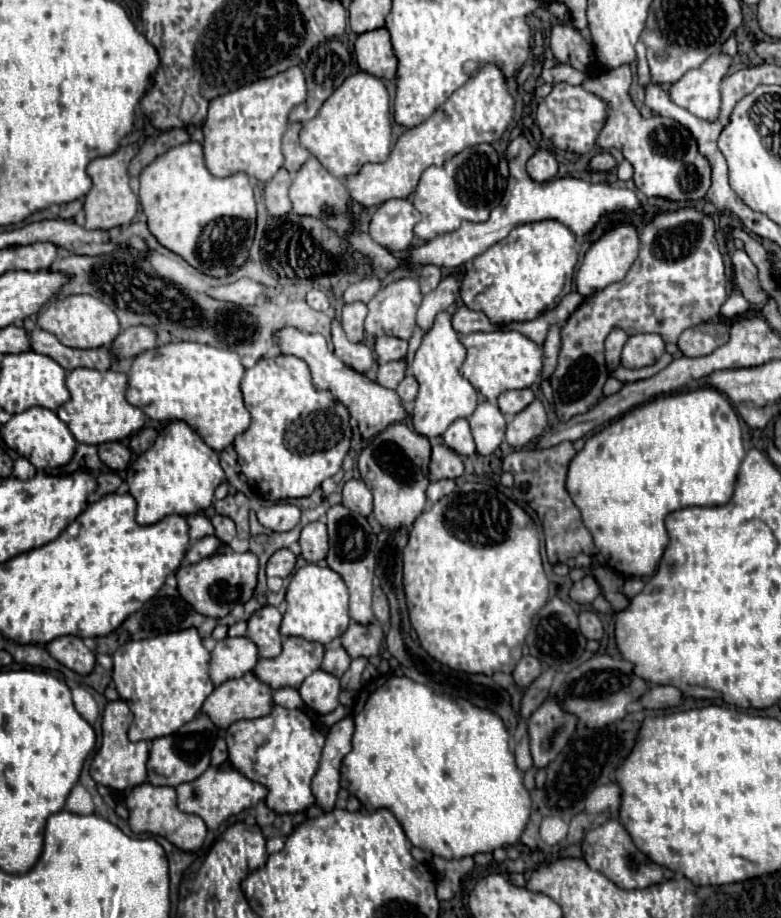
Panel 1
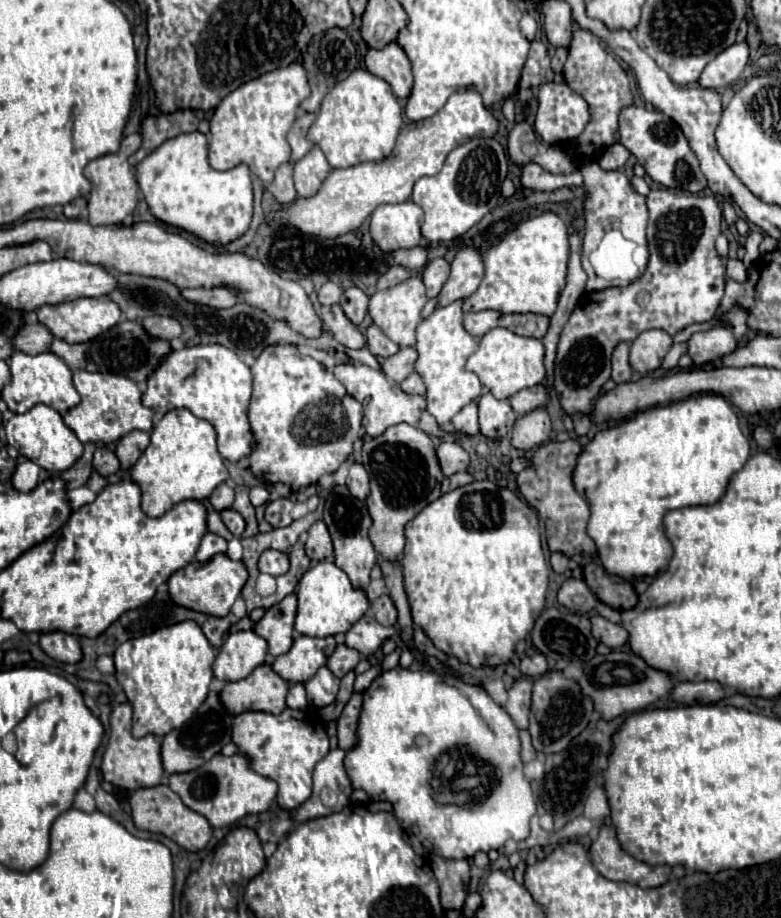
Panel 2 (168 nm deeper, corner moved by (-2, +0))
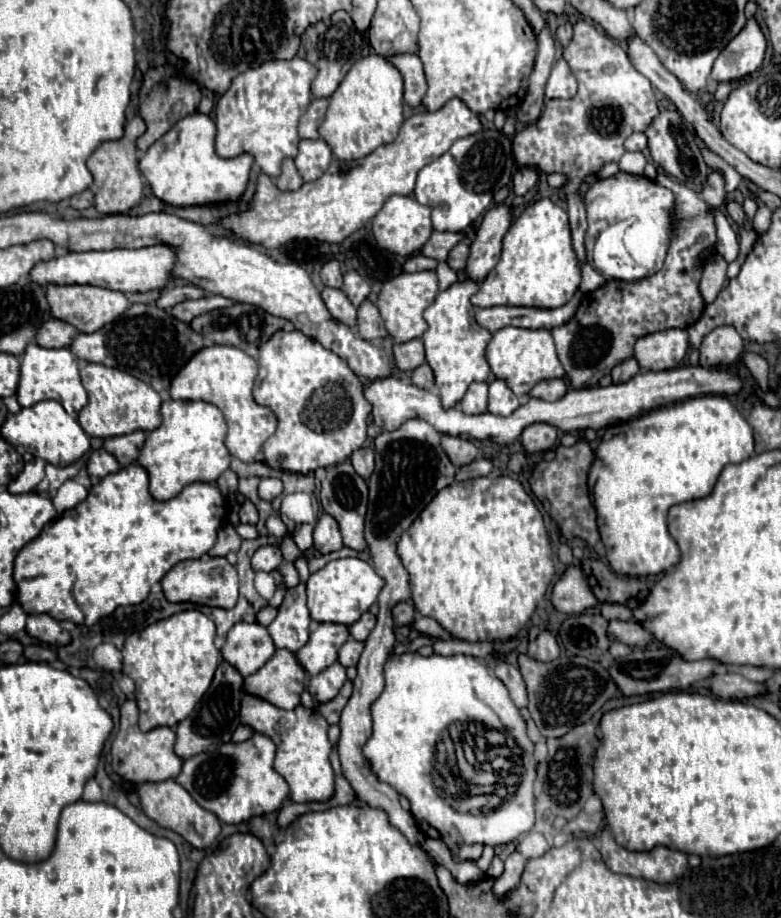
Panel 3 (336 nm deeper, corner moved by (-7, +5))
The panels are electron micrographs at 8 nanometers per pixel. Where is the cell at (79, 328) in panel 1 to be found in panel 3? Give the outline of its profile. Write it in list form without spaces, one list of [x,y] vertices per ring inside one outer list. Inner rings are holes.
[[[47,285],[47,301],[55,319],[73,323],[81,333],[93,333],[101,329],[129,307],[129,301],[121,291],[111,291],[93,285]]]

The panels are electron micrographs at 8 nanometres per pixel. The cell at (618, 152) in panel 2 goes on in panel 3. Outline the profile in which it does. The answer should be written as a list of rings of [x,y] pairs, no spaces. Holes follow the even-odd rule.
[[[633,133],[627,137],[625,141],[625,149],[627,151],[645,151],[647,149],[647,137],[645,133]]]

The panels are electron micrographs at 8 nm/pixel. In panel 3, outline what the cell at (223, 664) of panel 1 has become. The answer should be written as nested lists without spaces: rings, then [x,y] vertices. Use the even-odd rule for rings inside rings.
[[[237,623],[227,633],[227,645],[221,653],[227,663],[233,663],[233,667],[247,677],[259,671],[273,657],[275,645],[263,625]]]

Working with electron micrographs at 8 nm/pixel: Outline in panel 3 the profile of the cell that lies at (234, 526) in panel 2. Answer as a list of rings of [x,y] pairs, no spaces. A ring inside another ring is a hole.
[[[245,501],[243,505],[241,505],[241,511],[239,511],[239,517],[241,517],[241,523],[251,523],[251,525],[255,525],[257,523],[257,509],[255,509],[255,505],[251,503],[251,501]]]

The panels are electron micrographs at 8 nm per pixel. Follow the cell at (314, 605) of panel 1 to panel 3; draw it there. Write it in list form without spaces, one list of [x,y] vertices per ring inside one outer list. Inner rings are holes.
[[[347,557],[329,561],[323,569],[319,569],[307,579],[307,607],[313,621],[353,625],[377,601],[377,595],[383,585],[385,581],[363,559]]]

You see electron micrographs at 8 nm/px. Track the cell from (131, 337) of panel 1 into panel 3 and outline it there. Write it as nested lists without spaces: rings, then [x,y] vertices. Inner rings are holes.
[[[205,295],[205,297],[195,299],[195,301],[183,301],[177,307],[173,307],[171,311],[173,311],[173,315],[177,315],[177,319],[185,319],[185,323],[191,323],[191,319],[197,315],[209,313],[213,309],[229,307],[233,303],[235,303],[233,299],[227,299],[223,295]]]

